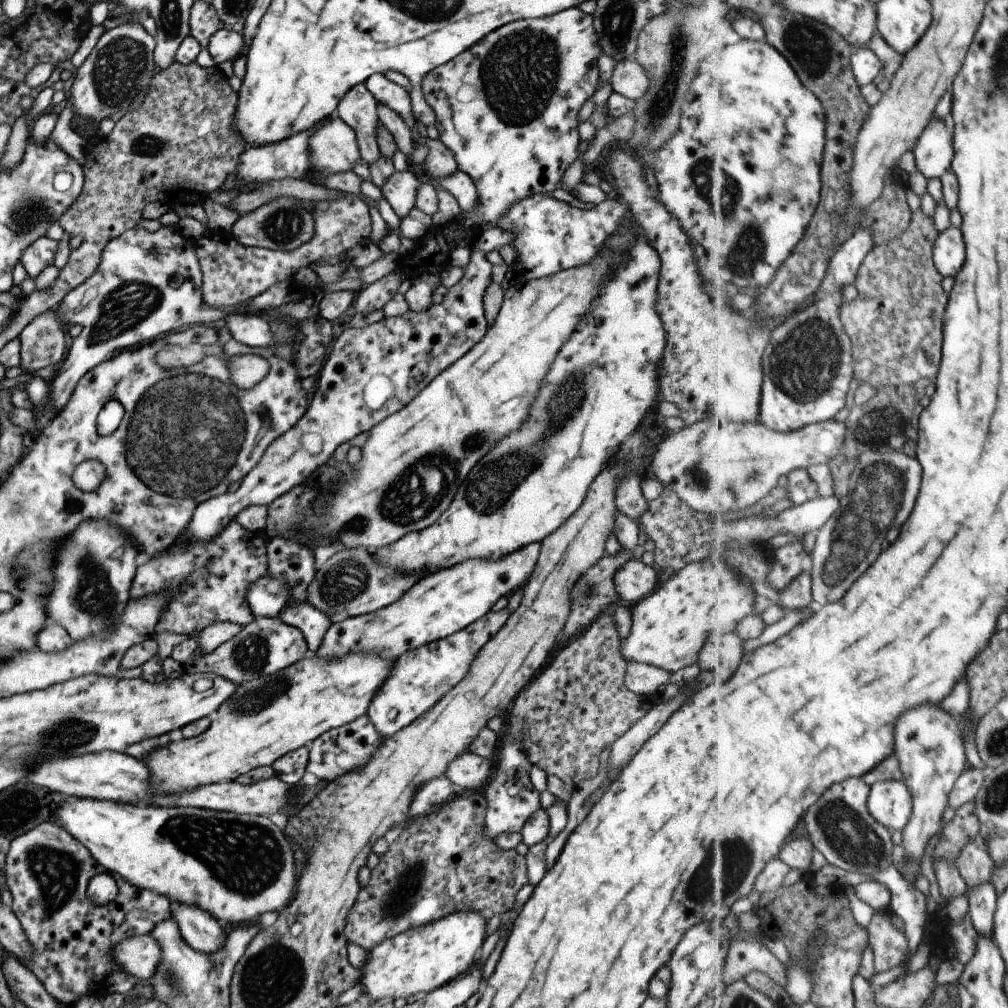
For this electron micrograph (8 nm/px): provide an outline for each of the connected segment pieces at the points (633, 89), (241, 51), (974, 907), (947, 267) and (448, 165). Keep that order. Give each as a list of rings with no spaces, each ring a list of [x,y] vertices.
[[[633,58],[620,60],[615,64],[610,82],[613,92],[630,100],[640,100],[650,90],[650,78],[646,70]]]
[[[220,29],[211,37],[205,48],[214,59],[214,64],[220,66],[225,61],[236,60],[238,56],[245,55],[250,50],[251,42],[244,40],[241,33],[233,30]]]
[[[994,883],[982,884],[970,892],[970,916],[984,938],[996,941],[996,912],[999,894]]]
[[[953,226],[941,233],[934,251],[937,267],[944,276],[956,276],[966,262],[966,240],[961,228]]]
[[[420,138],[420,143],[425,143],[428,148],[428,156],[423,161],[428,176],[432,176],[434,180],[444,180],[456,172],[458,162],[454,160],[454,154],[442,142]]]

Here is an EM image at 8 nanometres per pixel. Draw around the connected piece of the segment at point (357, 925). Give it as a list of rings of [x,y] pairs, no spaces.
[[[470,793],[470,796],[459,796],[454,797],[450,802],[440,805],[436,810],[429,812],[425,815],[420,815],[414,822],[410,822],[408,827],[390,844],[388,851],[382,856],[379,856],[378,866],[371,870],[370,880],[367,885],[360,886],[358,896],[350,909],[348,918],[346,919],[345,931],[343,934],[347,942],[350,944],[356,944],[356,946],[362,946],[365,951],[382,944],[382,940],[390,940],[398,934],[406,932],[409,928],[418,928],[421,925],[430,924],[436,922],[449,914],[455,912],[478,912],[480,916],[484,916],[484,920],[490,920],[490,918],[502,914],[507,910],[513,908],[516,902],[516,894],[518,890],[529,882],[528,872],[526,870],[526,859],[525,856],[518,854],[516,849],[512,849],[510,852],[507,850],[500,850],[493,841],[488,840],[486,836],[486,830],[484,828],[484,814],[486,814],[487,800],[484,796],[477,793]]]

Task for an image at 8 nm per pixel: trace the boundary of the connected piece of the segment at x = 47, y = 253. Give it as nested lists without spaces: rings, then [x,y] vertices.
[[[51,236],[38,238],[25,248],[21,256],[21,263],[26,269],[27,276],[36,278],[47,266],[54,264],[54,256],[58,248],[58,241]]]

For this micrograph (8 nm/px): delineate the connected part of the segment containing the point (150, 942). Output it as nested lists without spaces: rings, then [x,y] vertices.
[[[150,934],[130,936],[129,939],[118,942],[110,956],[114,964],[122,968],[122,972],[142,981],[154,976],[158,960],[162,960],[162,948]]]

